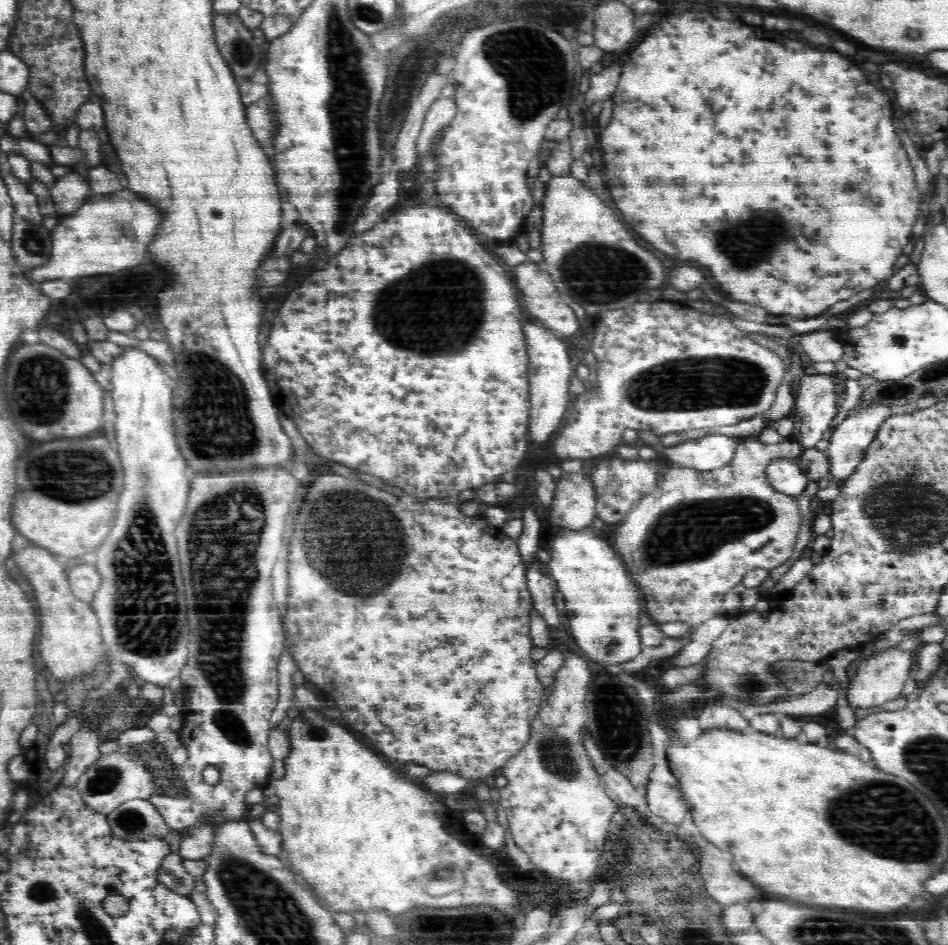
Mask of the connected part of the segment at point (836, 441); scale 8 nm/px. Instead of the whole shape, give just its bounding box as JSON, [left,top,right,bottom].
[825,406,894,486]

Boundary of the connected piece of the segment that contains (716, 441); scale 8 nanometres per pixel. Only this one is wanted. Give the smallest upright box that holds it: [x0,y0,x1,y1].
[666,430,740,472]

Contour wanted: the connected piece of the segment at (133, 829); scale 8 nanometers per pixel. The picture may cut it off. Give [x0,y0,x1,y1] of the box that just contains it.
[108,798,170,838]

